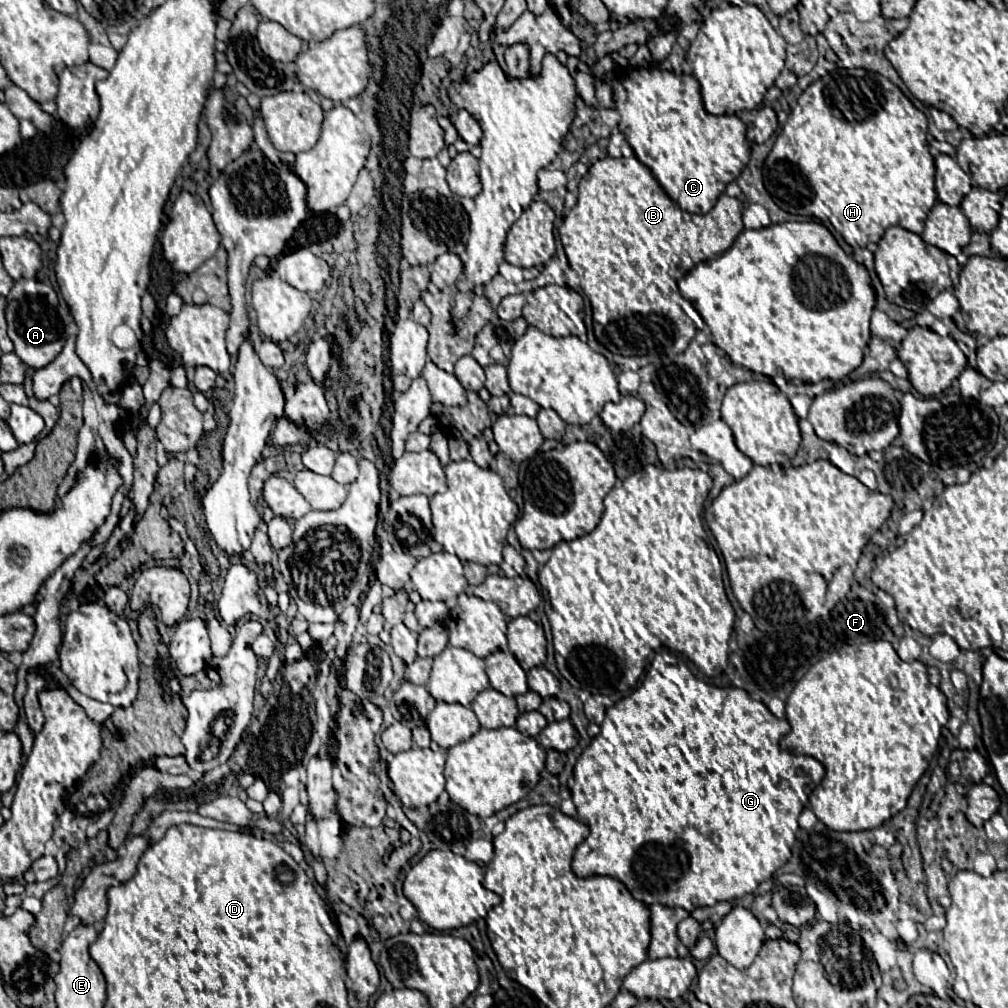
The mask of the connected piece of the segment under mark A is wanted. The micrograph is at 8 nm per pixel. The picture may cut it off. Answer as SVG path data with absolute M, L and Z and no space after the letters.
M19 279L15 281L11 293L7 295L7 325L9 325L9 339L15 345L15 355L29 367L41 369L51 363L63 343L67 341L67 313L61 307L61 301L51 285L45 285L37 279Z

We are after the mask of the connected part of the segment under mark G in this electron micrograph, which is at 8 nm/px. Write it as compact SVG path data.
M656 653L643 683L629 697L621 699L619 703L607 709L605 721L601 725L601 733L591 741L591 745L577 759L573 769L575 783L571 787L571 795L573 795L571 799L577 807L577 819L585 823L591 831L589 837L575 849L573 855L573 871L577 877L607 875L619 879L631 891L631 895L645 905L661 903L665 907L681 907L691 913L697 907L713 907L719 901L731 901L753 893L759 883L769 881L773 873L791 859L789 846L792 846L796 840L799 813L808 805L808 792L821 783L825 768L813 757L782 751L779 747L779 739L789 733L789 723L785 719L777 719L761 701L751 699L745 689L737 689L737 687L719 689L699 681L691 671L687 675L687 671L689 668L684 662L668 665L661 654Z

